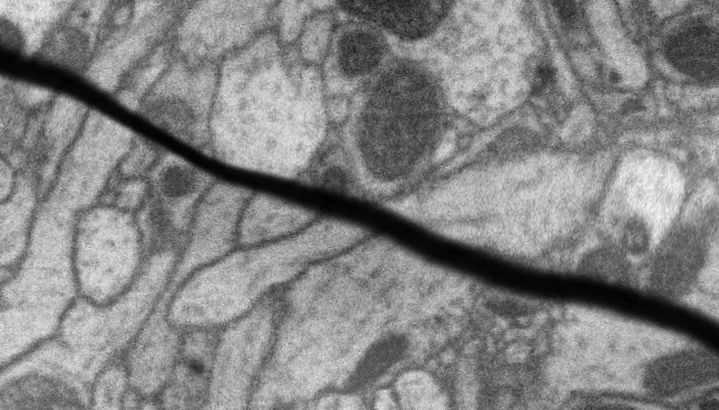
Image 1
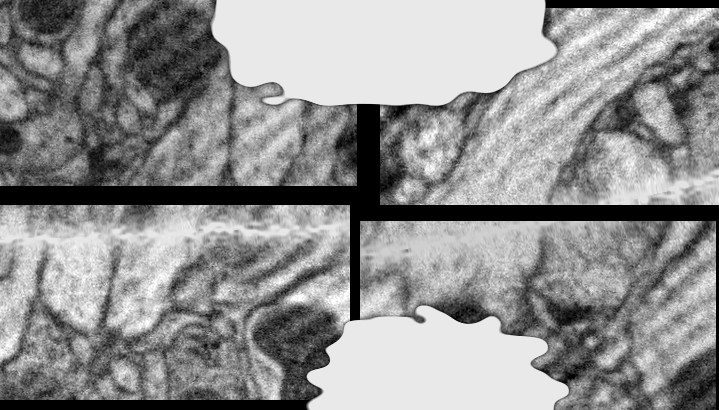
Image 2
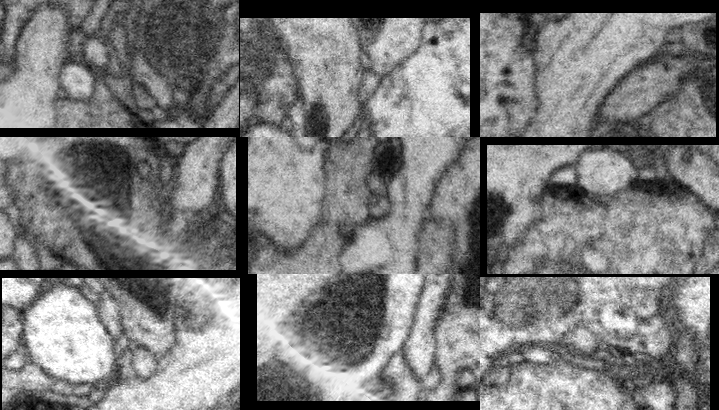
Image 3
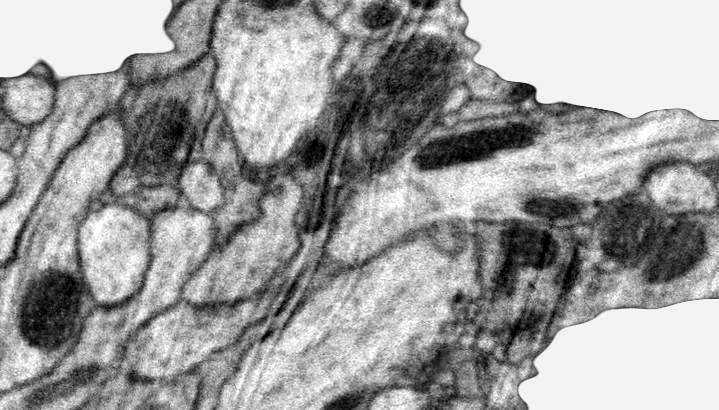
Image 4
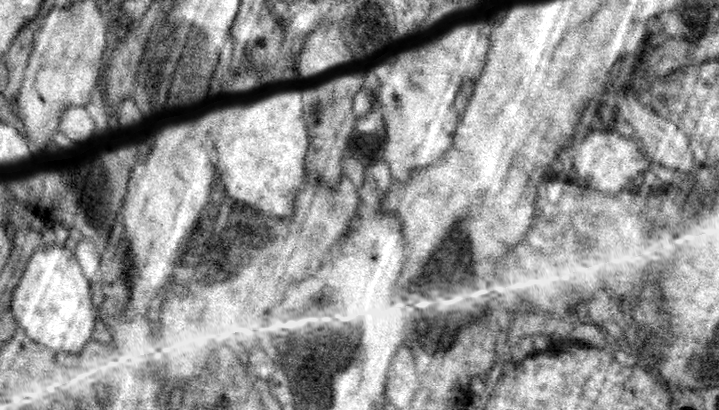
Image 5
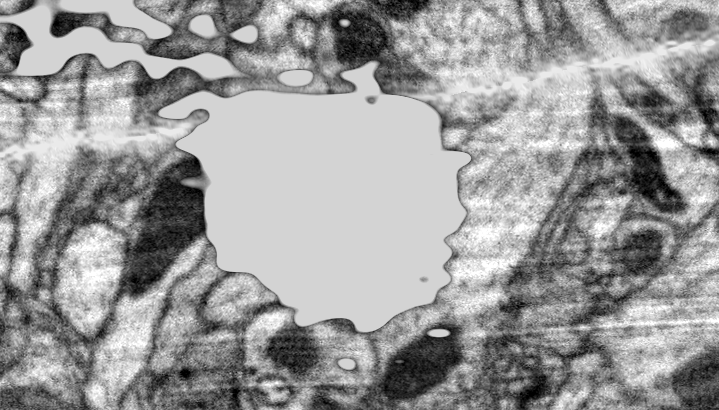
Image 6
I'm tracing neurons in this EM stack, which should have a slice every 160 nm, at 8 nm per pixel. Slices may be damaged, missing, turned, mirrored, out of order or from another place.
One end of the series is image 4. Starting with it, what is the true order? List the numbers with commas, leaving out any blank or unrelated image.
4, 1, 6, 2, 5, 3

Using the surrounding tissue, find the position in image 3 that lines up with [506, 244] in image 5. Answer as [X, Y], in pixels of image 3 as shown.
[521, 260]

